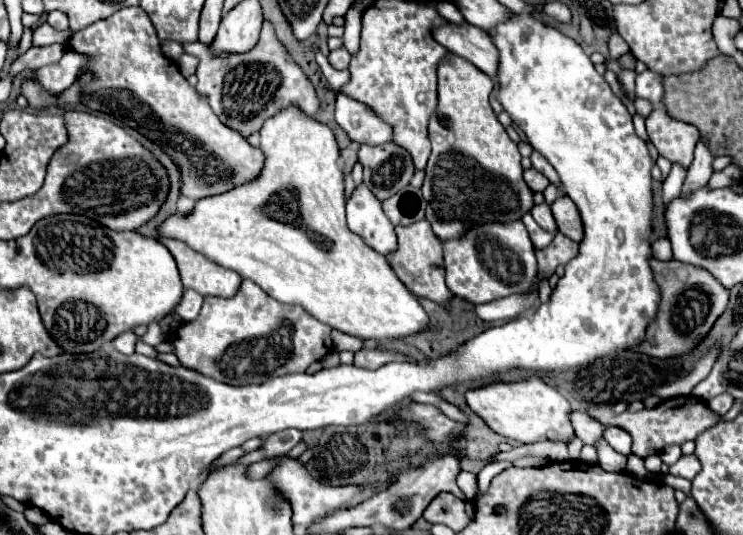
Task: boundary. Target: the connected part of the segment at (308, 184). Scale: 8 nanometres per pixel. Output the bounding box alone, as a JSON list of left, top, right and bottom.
[157,105,429,341]

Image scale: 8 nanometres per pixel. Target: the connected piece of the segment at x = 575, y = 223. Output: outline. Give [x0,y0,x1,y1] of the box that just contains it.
[551,195,583,243]

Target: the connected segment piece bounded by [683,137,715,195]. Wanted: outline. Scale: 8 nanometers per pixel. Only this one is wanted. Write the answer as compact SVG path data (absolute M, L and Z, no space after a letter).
M699 137L697 147L695 147L695 159L689 167L689 175L685 179L685 187L683 187L683 195L687 195L687 191L691 191L691 187L701 187L703 183L709 181L709 177L713 175L713 161L715 155L711 153L707 139Z

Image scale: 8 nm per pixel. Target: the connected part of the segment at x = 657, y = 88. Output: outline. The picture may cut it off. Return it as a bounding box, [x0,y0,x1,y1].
[635,69,663,105]

